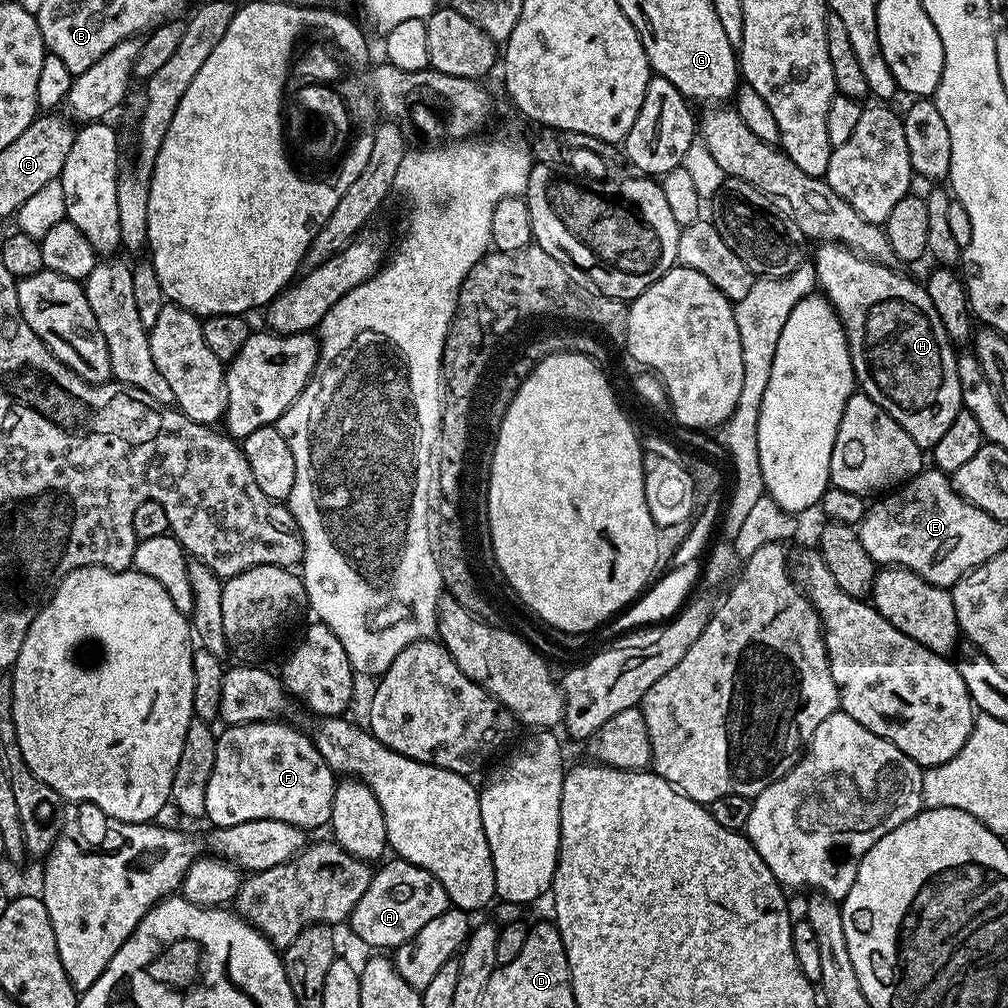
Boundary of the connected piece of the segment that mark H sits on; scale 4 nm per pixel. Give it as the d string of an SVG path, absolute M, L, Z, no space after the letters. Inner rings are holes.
M824 242L817 248L820 249L817 250L816 257L814 257L816 282L824 299L831 302L832 309L836 311L838 318L844 324L844 333L848 339L848 349L852 355L852 365L854 366L859 391L865 392L870 399L878 402L878 406L882 406L882 410L886 410L886 414L890 414L890 418L894 418L894 422L898 422L898 426L902 426L902 430L906 430L906 434L910 434L910 438L914 438L914 442L921 450L932 449L938 442L938 438L942 438L942 434L946 434L950 422L954 422L954 418L962 411L962 394L958 390L958 366L956 365L958 352L953 345L952 339L948 337L946 330L942 326L942 318L938 318L938 314L930 302L927 287L923 283L915 284L910 277L895 272L897 270L895 267L886 264L875 264L873 260L867 260L866 257L851 252L842 244Z

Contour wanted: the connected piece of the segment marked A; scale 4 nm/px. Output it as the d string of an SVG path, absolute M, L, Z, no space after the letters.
M392 858L389 864L381 863L373 871L370 886L366 886L366 894L358 898L358 906L354 906L350 917L352 932L372 950L395 950L401 948L426 922L438 918L450 907L446 890L442 890L442 882L434 878L426 870L414 866L399 858Z

